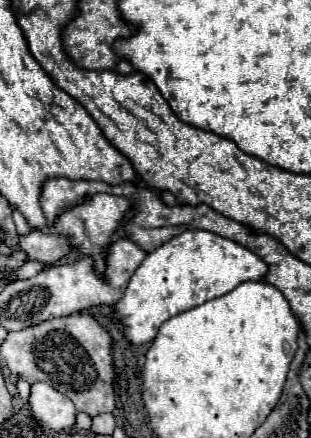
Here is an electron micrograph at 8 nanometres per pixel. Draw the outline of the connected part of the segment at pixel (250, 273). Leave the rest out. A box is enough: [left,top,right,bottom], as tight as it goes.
[115,229,267,345]

